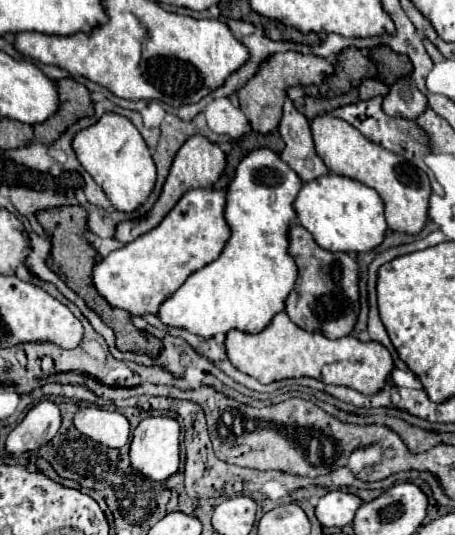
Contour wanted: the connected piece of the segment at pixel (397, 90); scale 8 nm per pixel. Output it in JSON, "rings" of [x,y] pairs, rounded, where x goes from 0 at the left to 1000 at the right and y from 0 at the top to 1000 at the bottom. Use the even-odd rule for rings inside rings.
{"rings":[[[903,144],[877,148],[842,185],[842,207],[881,222],[916,222],[938,204],[938,181],[912,163]]]}

